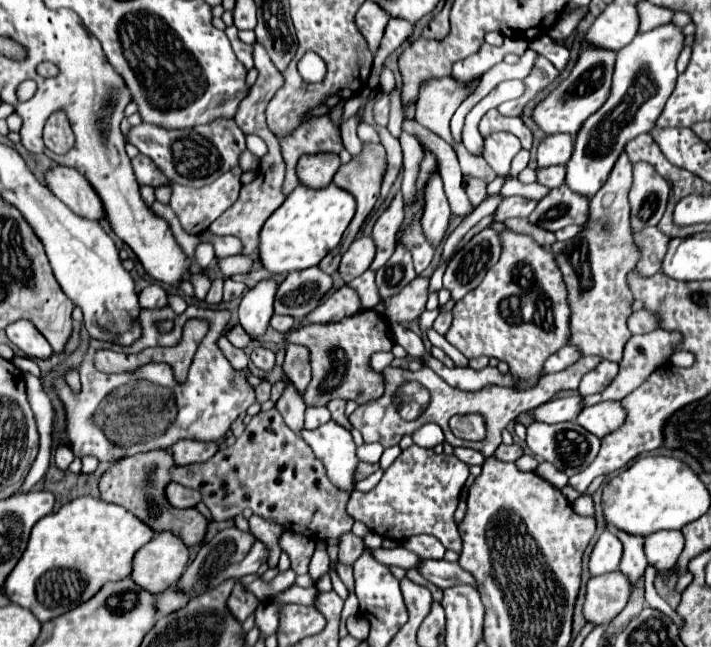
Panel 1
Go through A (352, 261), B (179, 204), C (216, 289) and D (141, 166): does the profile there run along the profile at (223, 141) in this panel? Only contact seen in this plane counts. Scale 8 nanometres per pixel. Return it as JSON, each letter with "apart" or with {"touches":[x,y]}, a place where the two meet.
{"A":"apart","B":{"touches":[205,184]},"C":"apart","D":{"touches":[156,166]}}

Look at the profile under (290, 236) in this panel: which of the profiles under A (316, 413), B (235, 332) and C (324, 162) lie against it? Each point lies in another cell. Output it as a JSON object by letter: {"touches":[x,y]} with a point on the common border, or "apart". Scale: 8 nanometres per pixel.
{"A":"apart","B":"apart","C":{"touches":[315,188]}}

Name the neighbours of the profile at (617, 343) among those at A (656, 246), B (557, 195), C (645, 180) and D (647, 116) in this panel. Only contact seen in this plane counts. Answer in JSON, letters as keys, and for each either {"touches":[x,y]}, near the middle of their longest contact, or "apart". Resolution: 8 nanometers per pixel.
{"A":{"touches":[637,248]},"B":{"touches":[589,211]},"C":{"touches":[628,198]},"D":{"touches":[609,174]}}

